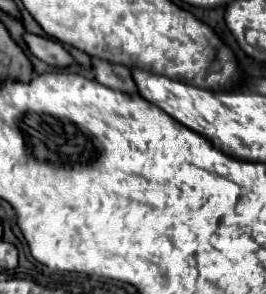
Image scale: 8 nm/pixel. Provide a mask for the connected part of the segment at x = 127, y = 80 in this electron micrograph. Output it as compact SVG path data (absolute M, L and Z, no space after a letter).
M92 58L92 64L94 64L96 80L100 84L104 84L106 88L112 88L112 90L118 90L124 94L136 94L138 92L136 82L134 82L128 68L124 68L120 64L110 64L110 62L98 60L98 58Z

